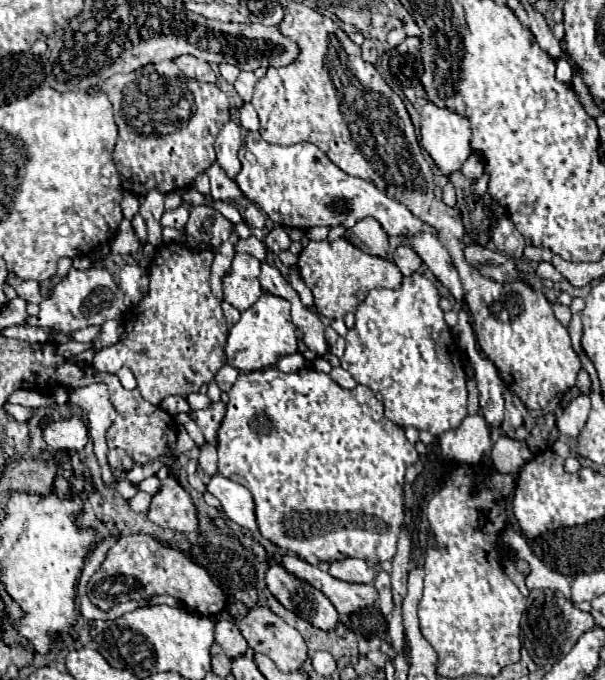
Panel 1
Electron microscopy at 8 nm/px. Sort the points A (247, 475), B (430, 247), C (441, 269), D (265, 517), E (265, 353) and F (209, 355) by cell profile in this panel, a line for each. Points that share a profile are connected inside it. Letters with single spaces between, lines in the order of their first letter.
A D
B C
E
F

